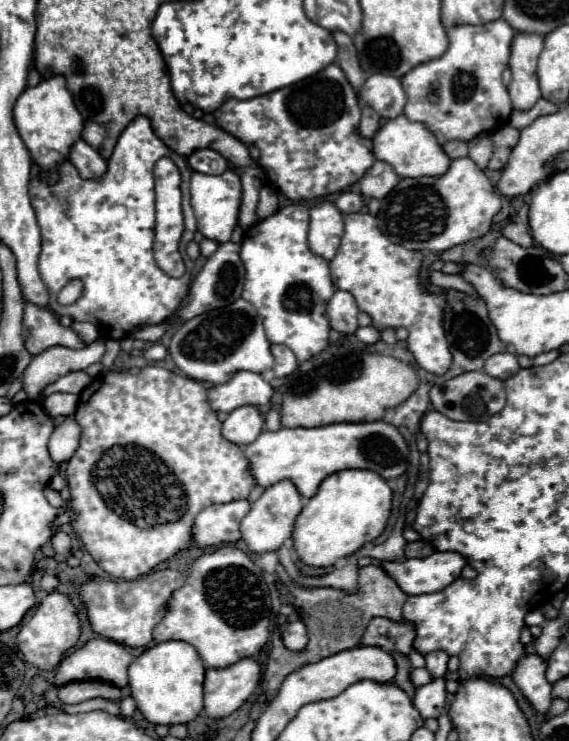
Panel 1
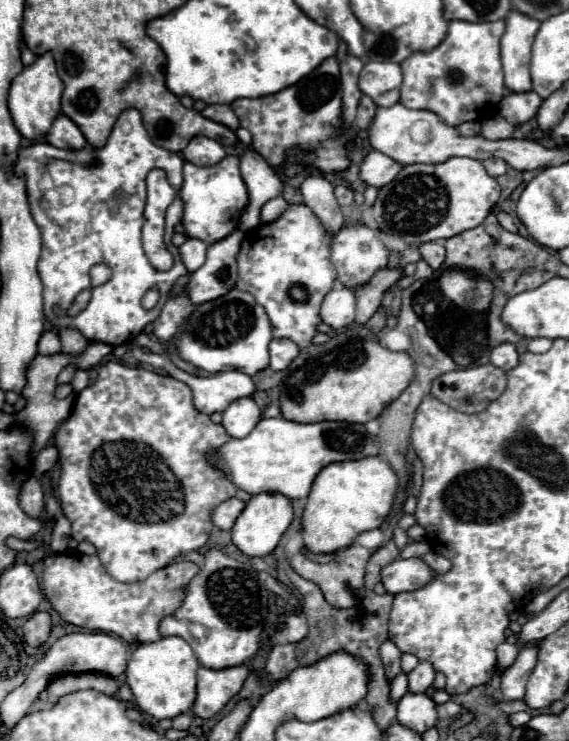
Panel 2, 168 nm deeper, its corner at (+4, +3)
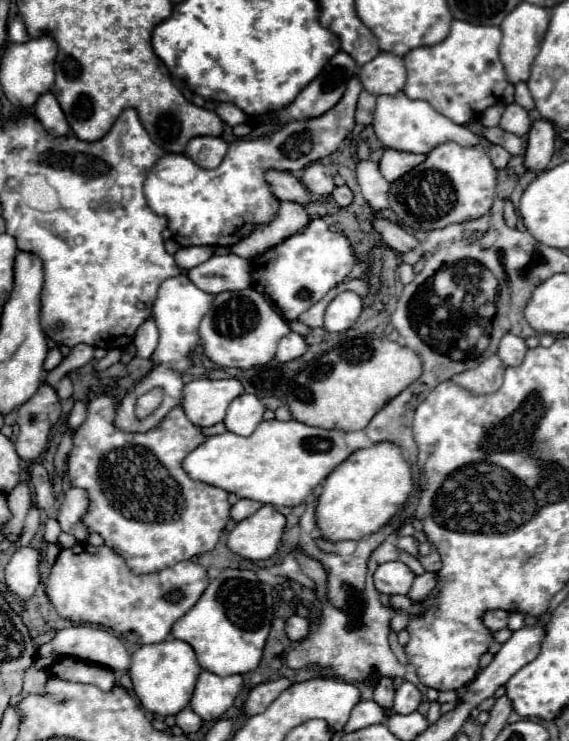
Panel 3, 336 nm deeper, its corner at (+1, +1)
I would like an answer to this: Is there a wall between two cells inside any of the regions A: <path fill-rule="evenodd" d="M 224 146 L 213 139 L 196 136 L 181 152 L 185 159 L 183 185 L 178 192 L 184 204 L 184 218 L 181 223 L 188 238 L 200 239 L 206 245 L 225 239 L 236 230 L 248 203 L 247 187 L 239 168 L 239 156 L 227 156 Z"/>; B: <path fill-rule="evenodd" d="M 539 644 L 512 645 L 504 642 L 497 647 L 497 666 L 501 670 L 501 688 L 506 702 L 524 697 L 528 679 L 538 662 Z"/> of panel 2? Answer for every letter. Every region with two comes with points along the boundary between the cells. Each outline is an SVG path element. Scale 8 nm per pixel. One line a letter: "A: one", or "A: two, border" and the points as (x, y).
A: two, border (227, 156), (224, 156), (216, 164), (207, 166), (197, 166), (188, 160), (185, 161)
B: two, border (520, 645), (515, 659), (502, 673)

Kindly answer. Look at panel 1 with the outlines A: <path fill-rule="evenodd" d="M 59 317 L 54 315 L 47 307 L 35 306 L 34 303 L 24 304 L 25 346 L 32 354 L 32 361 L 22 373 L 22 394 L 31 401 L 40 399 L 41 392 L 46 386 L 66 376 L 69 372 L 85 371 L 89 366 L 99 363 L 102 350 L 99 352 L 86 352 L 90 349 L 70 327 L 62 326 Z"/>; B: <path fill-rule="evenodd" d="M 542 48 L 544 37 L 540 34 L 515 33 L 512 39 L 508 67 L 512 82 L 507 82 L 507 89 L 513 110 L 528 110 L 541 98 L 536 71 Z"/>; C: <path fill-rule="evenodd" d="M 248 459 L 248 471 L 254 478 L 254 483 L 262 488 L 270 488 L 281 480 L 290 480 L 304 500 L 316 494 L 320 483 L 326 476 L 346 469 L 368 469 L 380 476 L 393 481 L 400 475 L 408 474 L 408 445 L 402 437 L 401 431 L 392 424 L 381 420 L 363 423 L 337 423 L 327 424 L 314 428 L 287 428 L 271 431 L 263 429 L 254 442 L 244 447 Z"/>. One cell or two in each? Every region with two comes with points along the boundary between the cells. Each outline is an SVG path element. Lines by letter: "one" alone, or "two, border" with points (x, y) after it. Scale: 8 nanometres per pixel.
A: two, border (85, 349), (72, 349), (63, 345), (54, 345), (33, 357)
B: one
C: one

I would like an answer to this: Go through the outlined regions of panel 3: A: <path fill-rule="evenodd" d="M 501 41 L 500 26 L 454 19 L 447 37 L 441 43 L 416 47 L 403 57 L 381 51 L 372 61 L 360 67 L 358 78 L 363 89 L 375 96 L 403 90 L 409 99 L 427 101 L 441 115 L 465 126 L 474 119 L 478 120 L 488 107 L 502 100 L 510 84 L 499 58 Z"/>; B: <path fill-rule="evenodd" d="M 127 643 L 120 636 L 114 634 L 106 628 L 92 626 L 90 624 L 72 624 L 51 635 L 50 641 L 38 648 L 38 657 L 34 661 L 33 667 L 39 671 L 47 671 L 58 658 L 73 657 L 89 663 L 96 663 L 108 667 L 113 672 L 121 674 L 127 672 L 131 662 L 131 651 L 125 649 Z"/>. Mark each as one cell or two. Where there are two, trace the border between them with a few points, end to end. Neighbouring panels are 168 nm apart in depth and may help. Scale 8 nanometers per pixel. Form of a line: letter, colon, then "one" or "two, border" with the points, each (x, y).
A: two, border (402, 57), (405, 68), (403, 89)
B: one

